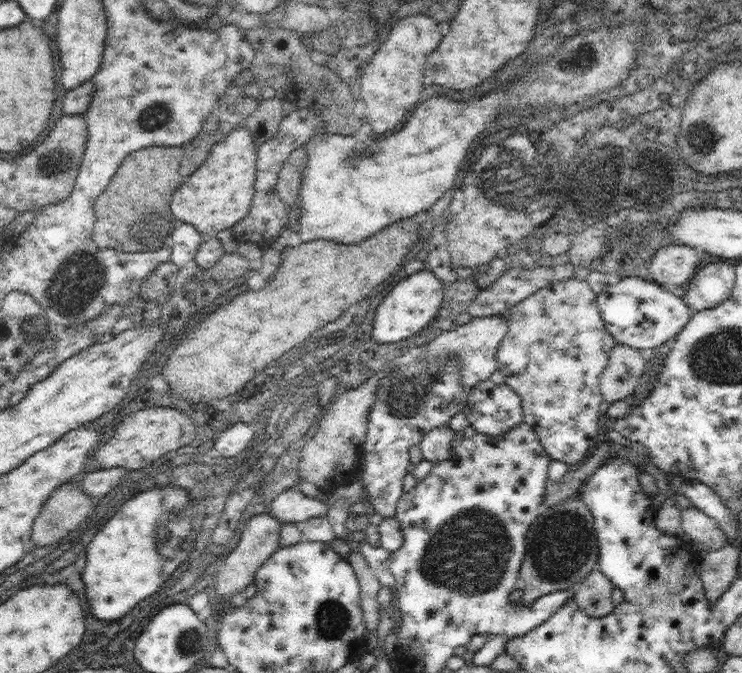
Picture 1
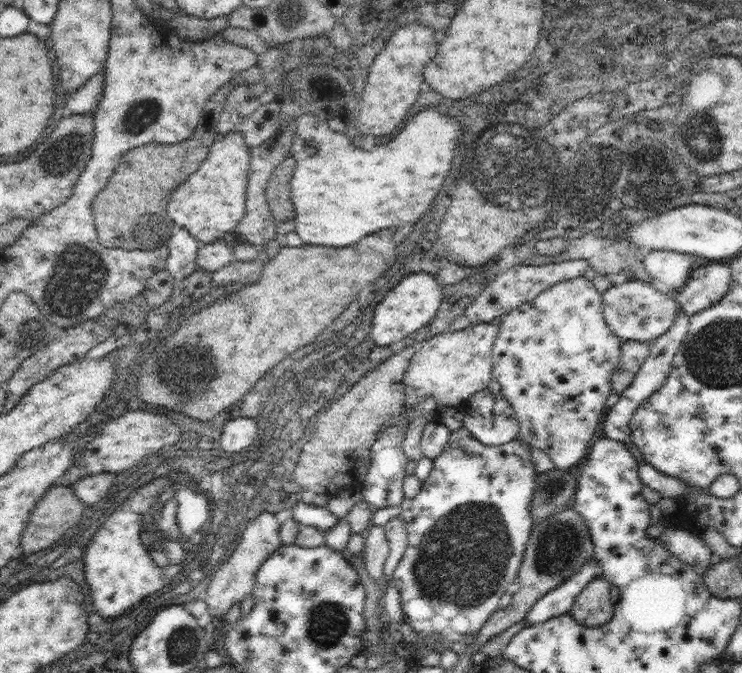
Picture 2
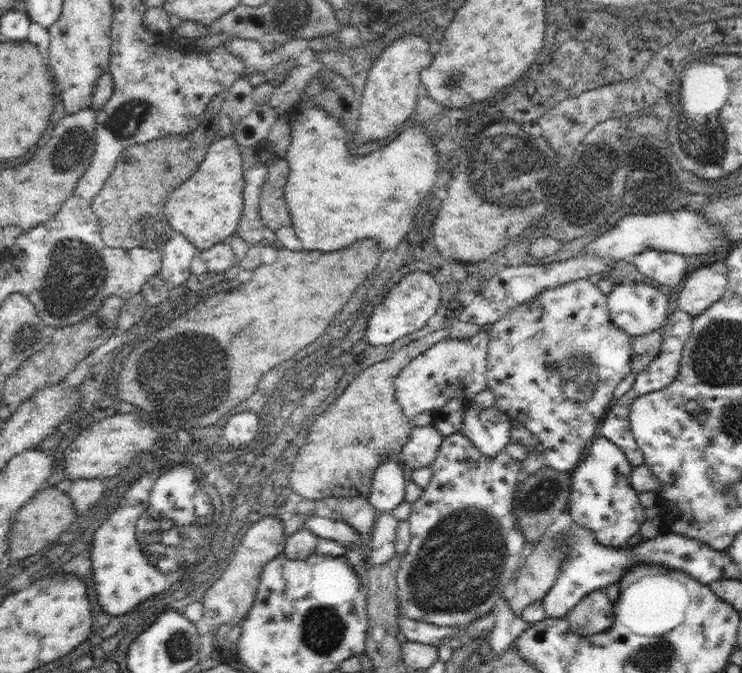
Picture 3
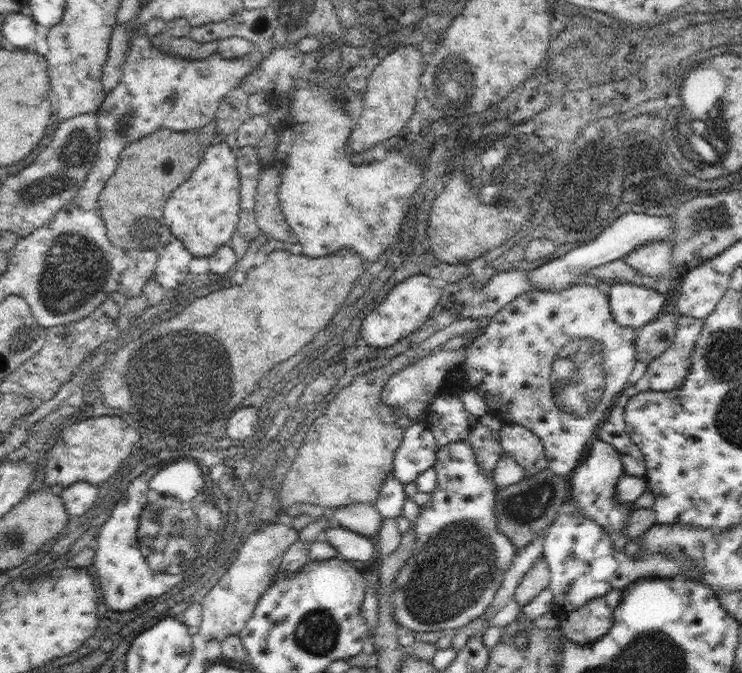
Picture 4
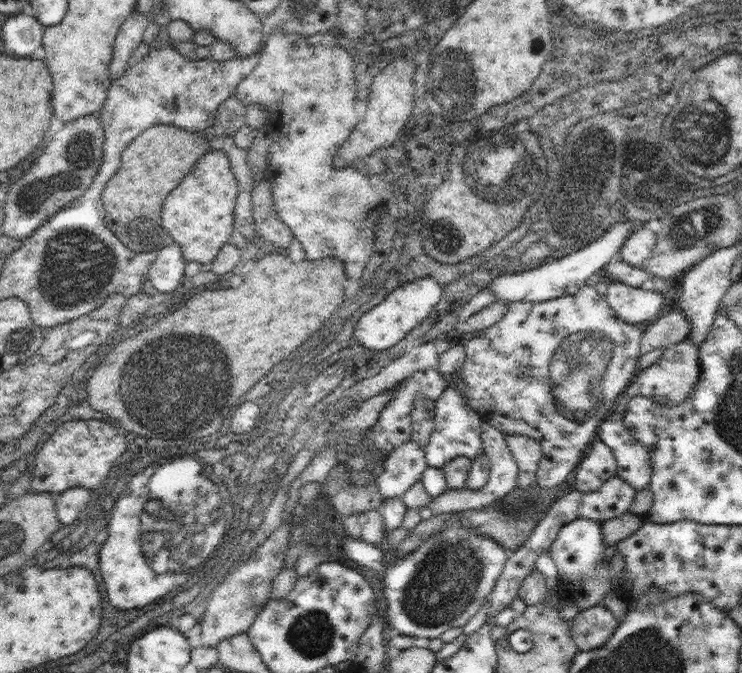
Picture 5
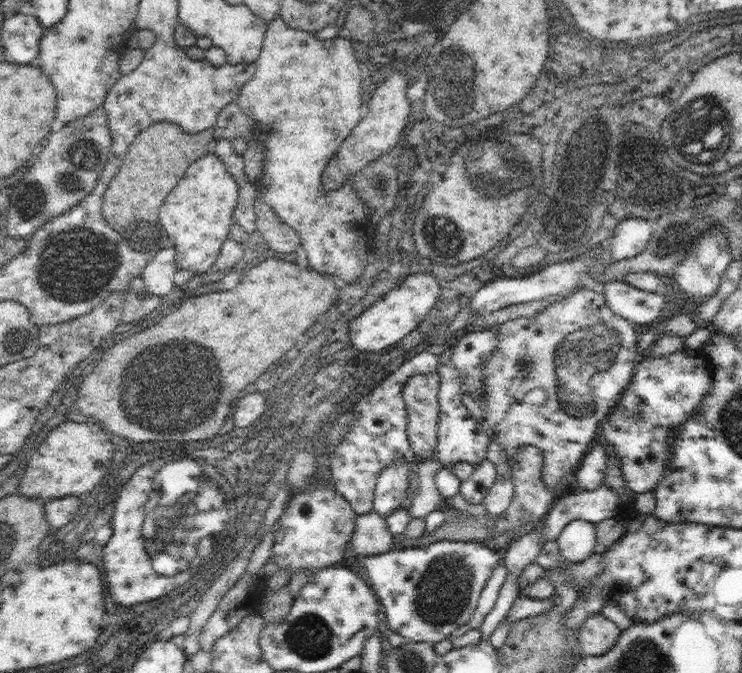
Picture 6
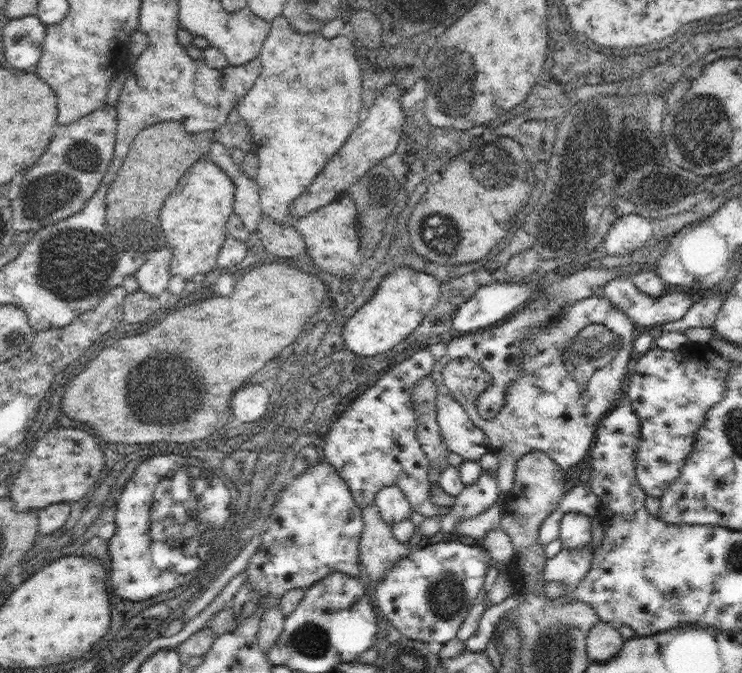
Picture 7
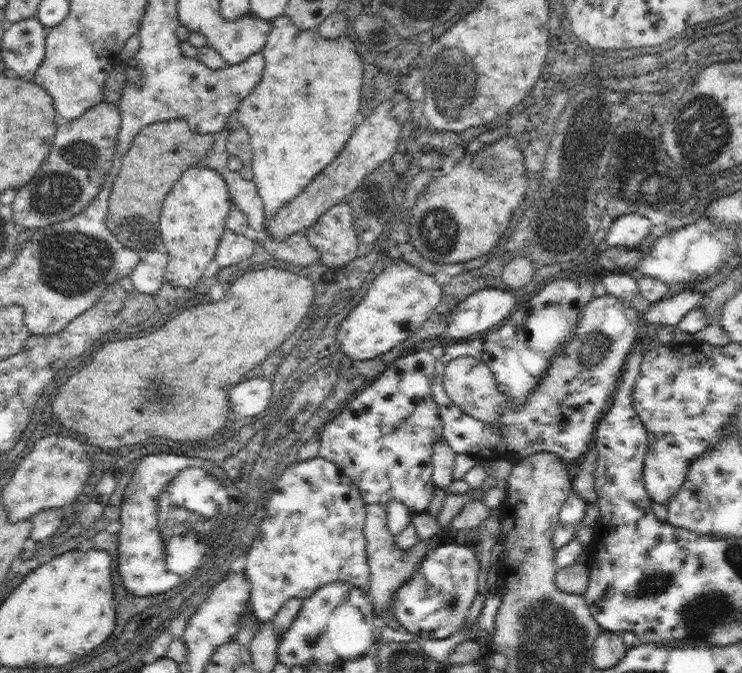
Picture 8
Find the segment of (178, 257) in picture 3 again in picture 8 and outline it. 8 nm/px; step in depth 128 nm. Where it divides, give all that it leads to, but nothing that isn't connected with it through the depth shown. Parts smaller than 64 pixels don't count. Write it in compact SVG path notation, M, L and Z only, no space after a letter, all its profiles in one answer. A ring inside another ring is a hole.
M150 251L146 258L139 260L129 274L132 284L138 292L156 295L158 289L166 282L165 272L168 255L160 251Z

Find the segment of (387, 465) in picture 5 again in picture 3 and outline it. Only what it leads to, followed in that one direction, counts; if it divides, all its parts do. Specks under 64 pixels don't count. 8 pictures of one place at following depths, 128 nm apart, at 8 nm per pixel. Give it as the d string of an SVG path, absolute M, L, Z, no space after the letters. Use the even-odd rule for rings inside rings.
M433 425L413 426L408 442L402 447L401 462L403 468L408 464L413 471L430 467L437 457L443 436Z

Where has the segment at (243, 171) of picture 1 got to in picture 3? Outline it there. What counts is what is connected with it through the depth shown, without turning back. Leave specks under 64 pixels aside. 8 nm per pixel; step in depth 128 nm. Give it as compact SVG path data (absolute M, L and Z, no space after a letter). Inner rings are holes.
M234 136L217 137L196 173L170 194L164 214L174 231L182 233L198 252L203 252L236 234L243 212L244 186L241 148L237 140Z

